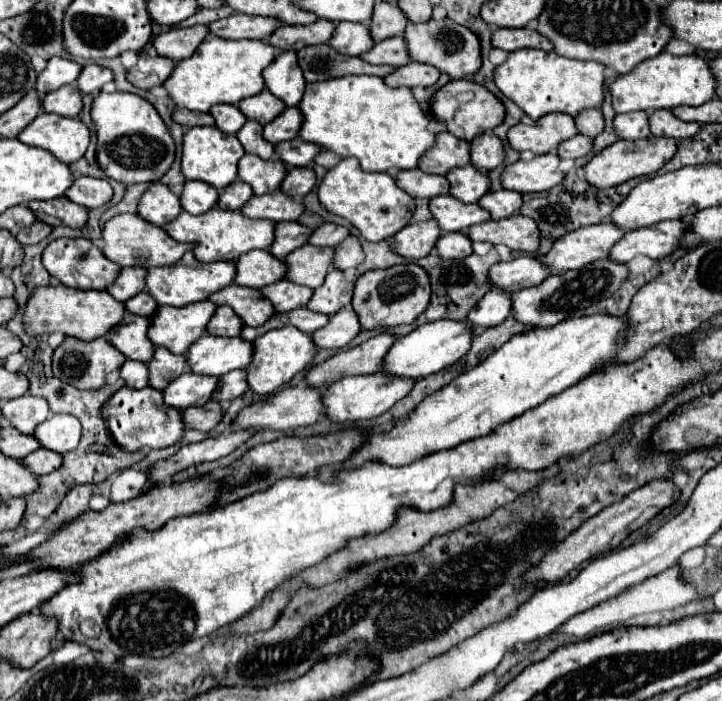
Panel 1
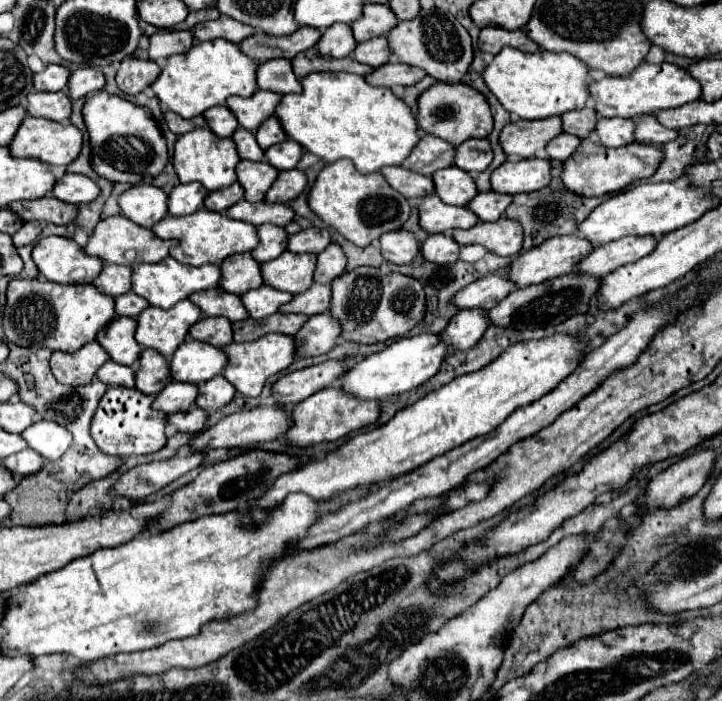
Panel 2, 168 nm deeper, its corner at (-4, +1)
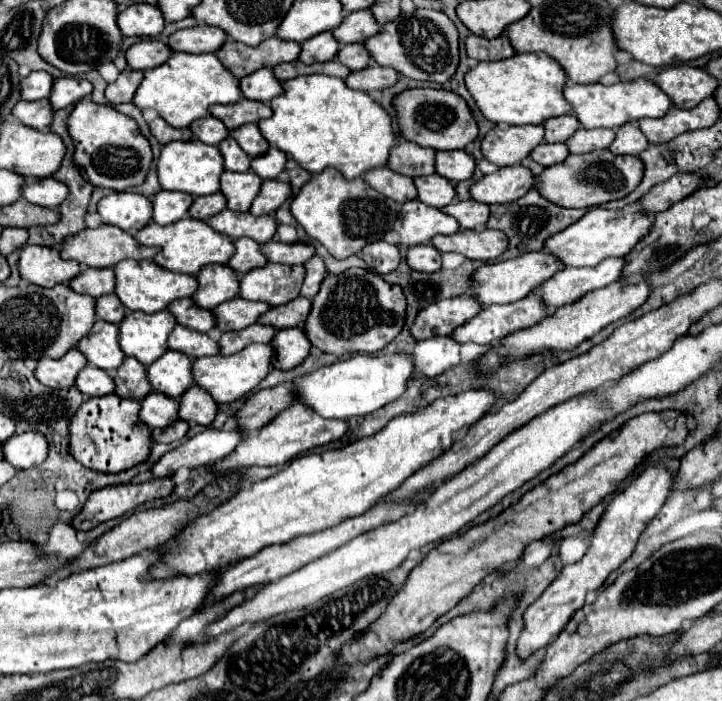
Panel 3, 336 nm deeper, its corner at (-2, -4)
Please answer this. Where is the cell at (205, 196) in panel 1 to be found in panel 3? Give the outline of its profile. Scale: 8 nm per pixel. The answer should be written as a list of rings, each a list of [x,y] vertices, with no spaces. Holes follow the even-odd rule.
[[[161,190],[153,198],[153,220],[155,224],[171,224],[185,216],[189,216],[189,206],[193,202],[193,196],[185,192],[167,192]]]

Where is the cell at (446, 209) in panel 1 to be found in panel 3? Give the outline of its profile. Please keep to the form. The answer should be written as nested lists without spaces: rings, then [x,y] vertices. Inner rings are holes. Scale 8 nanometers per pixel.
[[[419,200],[405,202],[395,222],[395,232],[399,234],[399,244],[417,246],[429,242],[437,234],[455,234],[459,224],[455,218],[421,204]]]

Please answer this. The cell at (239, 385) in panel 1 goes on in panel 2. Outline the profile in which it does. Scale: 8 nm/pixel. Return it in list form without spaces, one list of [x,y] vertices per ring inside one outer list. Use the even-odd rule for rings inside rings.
[[[217,375],[215,379],[209,379],[199,385],[199,395],[195,403],[205,411],[213,411],[221,405],[227,405],[235,397],[235,393],[235,387],[223,375]]]

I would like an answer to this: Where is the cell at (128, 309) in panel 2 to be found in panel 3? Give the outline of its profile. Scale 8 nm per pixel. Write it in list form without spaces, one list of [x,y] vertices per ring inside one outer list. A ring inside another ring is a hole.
[[[107,294],[107,296],[99,296],[95,300],[95,314],[111,324],[119,324],[125,316],[125,306],[119,302],[119,298],[115,294]]]

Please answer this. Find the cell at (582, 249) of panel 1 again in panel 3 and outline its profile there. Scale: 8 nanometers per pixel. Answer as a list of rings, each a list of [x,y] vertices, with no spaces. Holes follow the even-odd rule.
[[[527,252],[527,254],[511,258],[511,260],[479,266],[475,270],[475,276],[471,276],[469,290],[471,290],[471,296],[481,306],[509,304],[509,302],[517,302],[517,300],[525,298],[529,292],[533,292],[533,288],[537,288],[543,280],[551,278],[557,270],[563,270],[563,264],[555,256],[551,256],[547,252]]]

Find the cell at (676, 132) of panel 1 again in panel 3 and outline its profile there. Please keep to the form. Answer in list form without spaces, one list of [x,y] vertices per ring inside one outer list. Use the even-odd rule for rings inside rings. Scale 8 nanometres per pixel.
[[[627,122],[621,128],[617,128],[617,136],[615,142],[611,144],[609,152],[613,154],[631,154],[637,156],[641,154],[645,148],[649,146],[647,138],[643,136],[643,132],[639,130],[639,126],[635,122]]]

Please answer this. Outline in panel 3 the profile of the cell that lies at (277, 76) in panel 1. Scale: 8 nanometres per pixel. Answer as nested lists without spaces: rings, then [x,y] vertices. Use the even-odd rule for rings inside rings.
[[[261,68],[259,72],[253,72],[251,76],[239,80],[239,88],[243,98],[255,100],[255,102],[269,102],[271,98],[283,92],[281,82],[273,76],[269,68]]]

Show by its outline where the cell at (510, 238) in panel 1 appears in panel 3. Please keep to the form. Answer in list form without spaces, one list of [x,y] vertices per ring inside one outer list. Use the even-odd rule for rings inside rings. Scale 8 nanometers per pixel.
[[[459,230],[451,236],[435,236],[431,244],[439,252],[457,252],[469,260],[495,260],[507,248],[507,236],[497,230]]]

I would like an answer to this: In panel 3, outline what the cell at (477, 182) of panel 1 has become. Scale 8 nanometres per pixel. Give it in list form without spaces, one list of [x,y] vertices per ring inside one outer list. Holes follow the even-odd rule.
[[[431,174],[431,176],[421,176],[413,178],[415,188],[417,188],[417,198],[433,208],[443,208],[451,204],[455,198],[455,188],[451,182],[447,182],[443,176]]]

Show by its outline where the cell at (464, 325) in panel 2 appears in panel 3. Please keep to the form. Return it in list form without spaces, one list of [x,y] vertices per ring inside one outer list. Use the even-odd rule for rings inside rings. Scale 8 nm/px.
[[[435,336],[431,340],[417,342],[413,350],[415,360],[415,376],[439,376],[447,368],[459,364],[459,344],[451,336]]]

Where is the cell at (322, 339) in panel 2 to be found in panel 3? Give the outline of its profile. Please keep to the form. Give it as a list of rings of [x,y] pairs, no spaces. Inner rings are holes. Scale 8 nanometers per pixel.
[[[285,328],[277,330],[275,340],[271,340],[271,348],[275,352],[273,368],[291,370],[301,364],[309,356],[309,340],[301,328]]]

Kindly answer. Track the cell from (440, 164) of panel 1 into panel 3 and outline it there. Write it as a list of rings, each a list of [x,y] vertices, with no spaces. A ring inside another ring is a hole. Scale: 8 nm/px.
[[[397,142],[395,148],[391,148],[391,156],[387,160],[387,168],[409,176],[409,178],[417,178],[417,176],[427,176],[427,174],[435,174],[435,150],[431,148],[421,148],[413,142]]]

